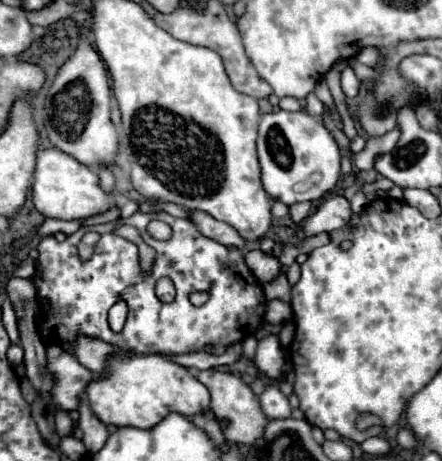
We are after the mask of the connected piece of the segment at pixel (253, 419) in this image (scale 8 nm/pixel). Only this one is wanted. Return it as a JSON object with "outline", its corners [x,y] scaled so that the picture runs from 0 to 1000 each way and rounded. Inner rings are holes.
{"outline":[[[489,800],[452,805],[448,826],[457,835],[466,835],[466,844],[480,857],[475,883],[480,883],[480,892],[489,900],[489,913],[493,918],[511,918],[502,926],[502,939],[507,939],[511,957],[538,961],[538,965],[570,965],[593,944],[593,931],[606,918],[606,909],[593,896],[593,887],[584,879],[584,861],[566,848],[566,839],[557,831],[548,831],[534,813],[502,809],[502,805],[489,805]]]}

